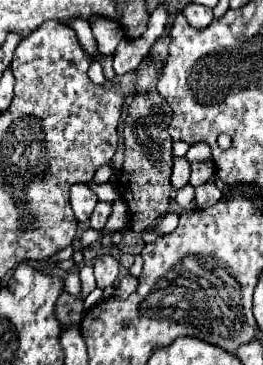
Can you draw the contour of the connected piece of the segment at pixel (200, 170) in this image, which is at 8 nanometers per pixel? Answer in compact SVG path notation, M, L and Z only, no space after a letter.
M214 158L206 160L206 162L192 162L192 176L190 176L190 184L192 186L200 186L202 182L210 180L216 172L216 164L214 164Z

